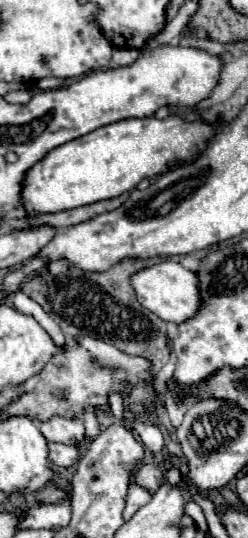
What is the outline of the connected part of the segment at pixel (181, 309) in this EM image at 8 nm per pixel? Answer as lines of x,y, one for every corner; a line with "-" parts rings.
162,260
154,266
142,268
136,274
132,274
132,288
134,288
140,304
144,308
148,308
150,312
154,312
156,316
160,316
162,320
174,322
174,324
180,324
196,314
196,310
200,306
200,294
198,294
196,284
198,284
196,274
182,268
174,260

